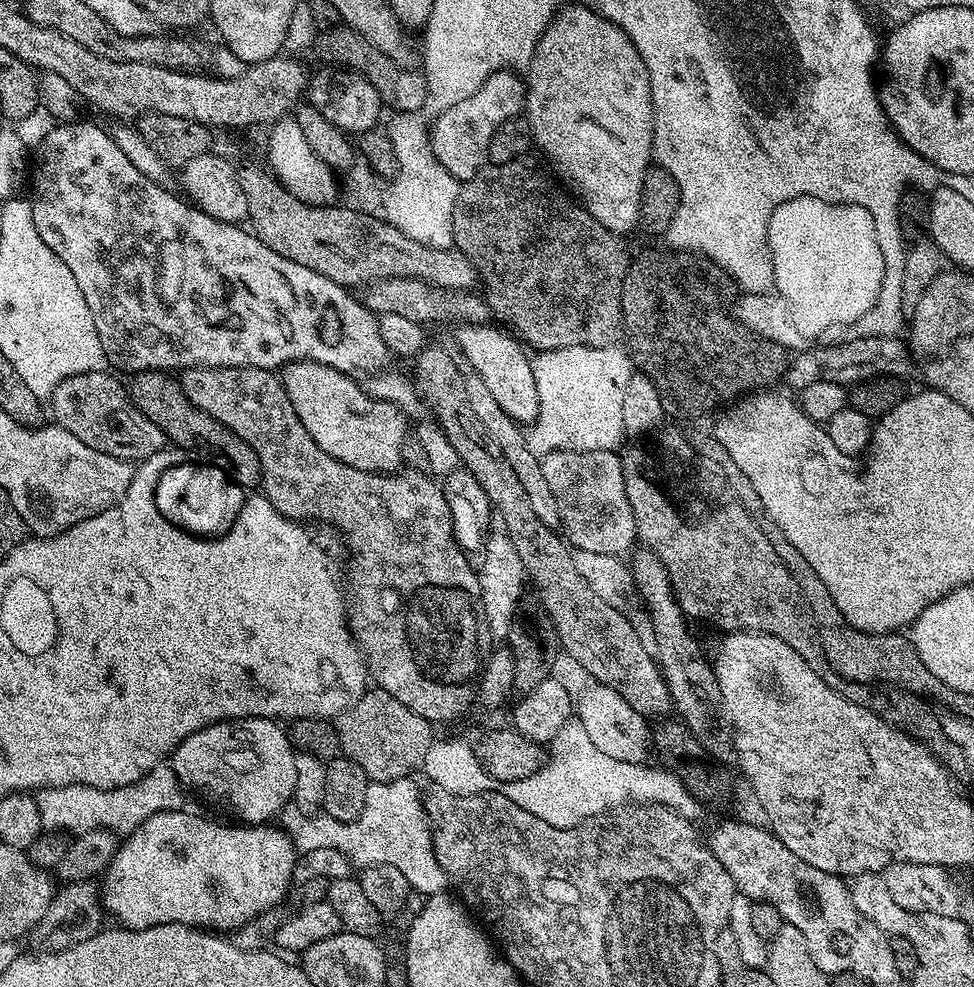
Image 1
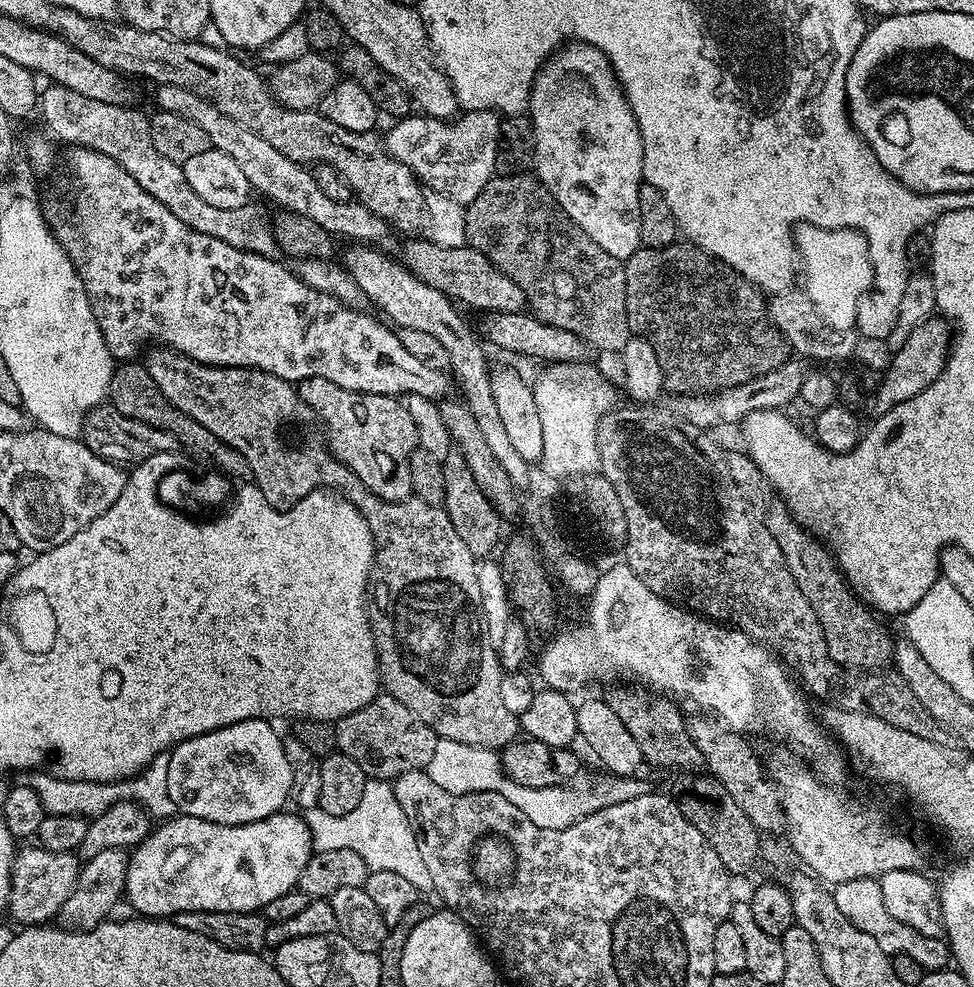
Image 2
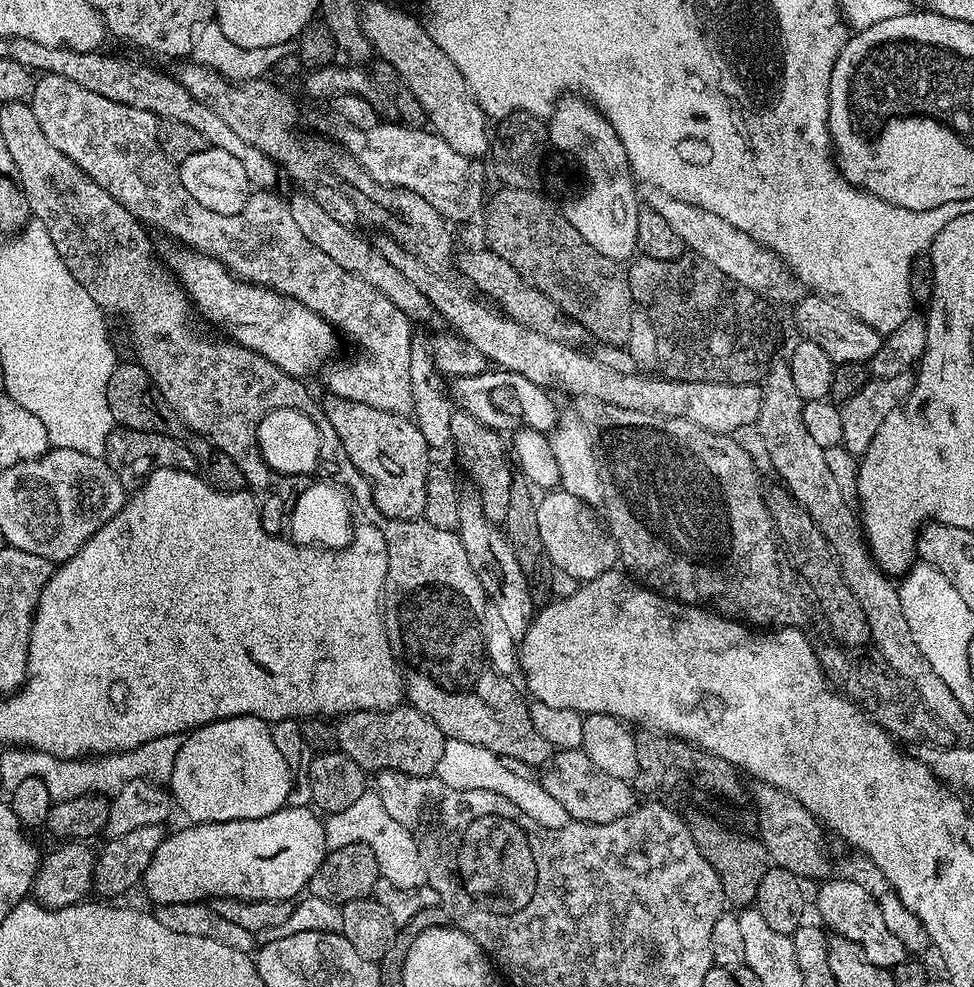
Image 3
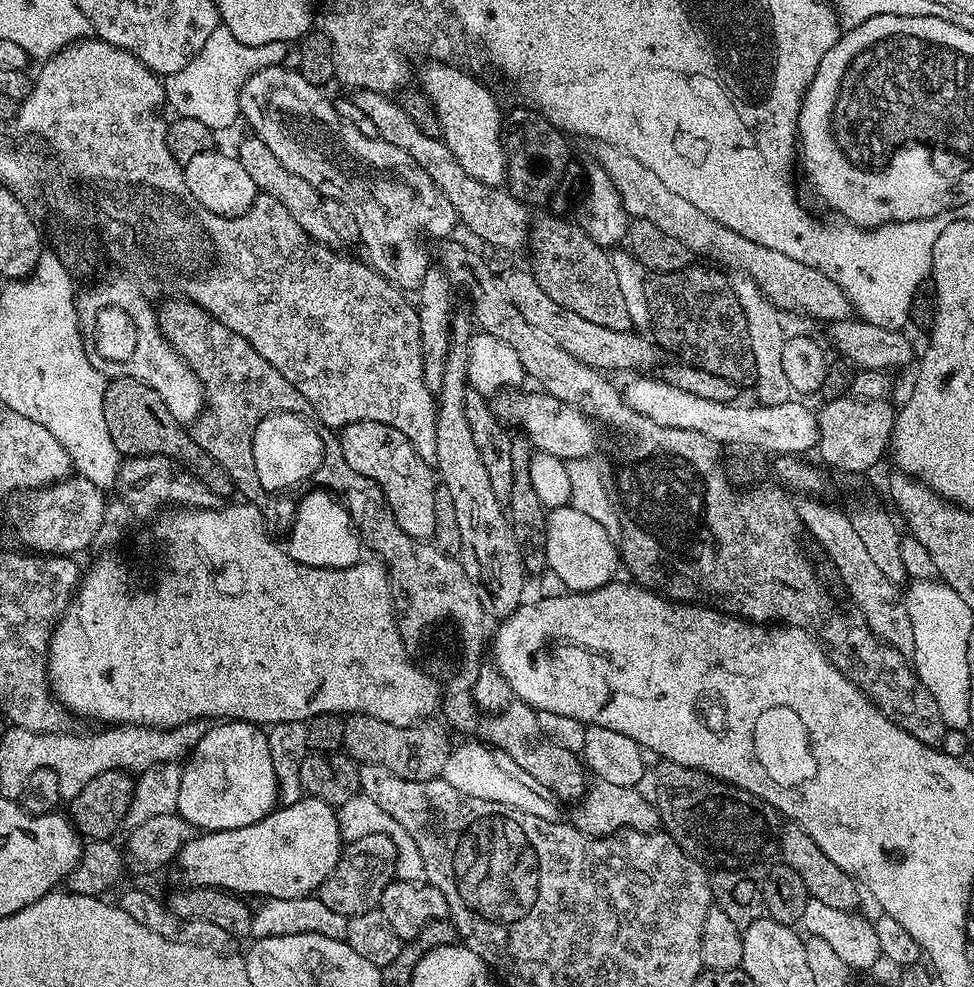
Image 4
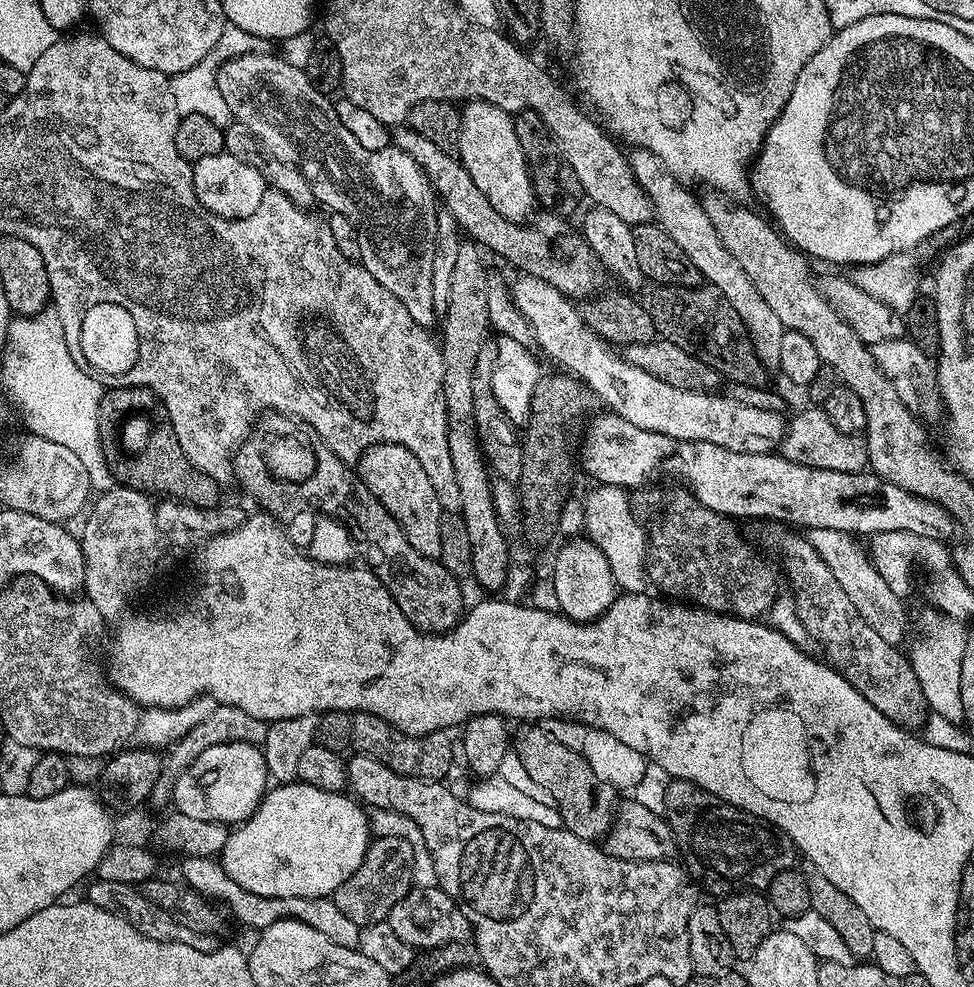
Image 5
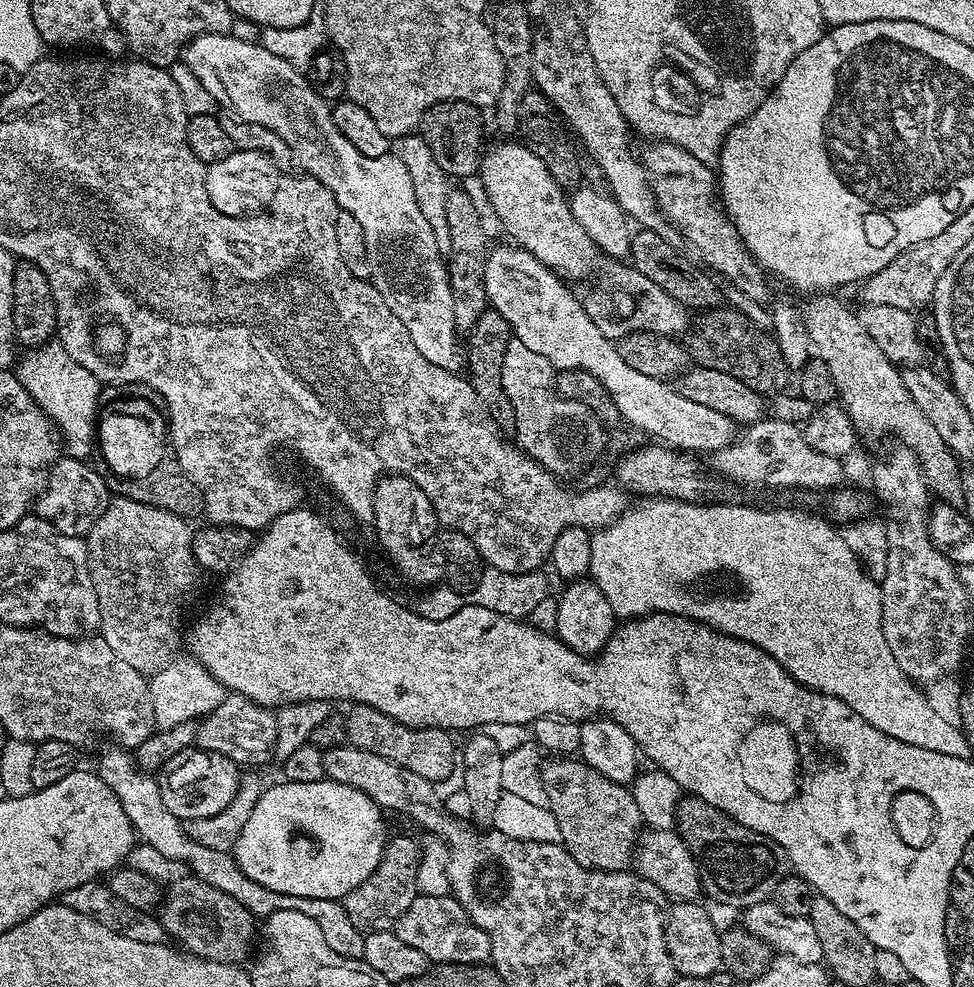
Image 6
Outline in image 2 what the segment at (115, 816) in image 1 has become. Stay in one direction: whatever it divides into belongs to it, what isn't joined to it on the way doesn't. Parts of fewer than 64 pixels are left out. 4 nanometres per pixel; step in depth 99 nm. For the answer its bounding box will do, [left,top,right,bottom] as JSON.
[14,752,176,818]

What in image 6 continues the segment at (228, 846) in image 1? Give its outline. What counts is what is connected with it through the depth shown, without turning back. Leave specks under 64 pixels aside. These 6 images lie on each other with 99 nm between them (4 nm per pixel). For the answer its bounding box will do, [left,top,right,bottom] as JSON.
[234,778,390,901]

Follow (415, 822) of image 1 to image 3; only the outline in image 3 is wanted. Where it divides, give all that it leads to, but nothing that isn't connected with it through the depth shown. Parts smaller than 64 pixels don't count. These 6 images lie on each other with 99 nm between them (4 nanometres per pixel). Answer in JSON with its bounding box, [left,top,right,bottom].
[323,790,425,888]

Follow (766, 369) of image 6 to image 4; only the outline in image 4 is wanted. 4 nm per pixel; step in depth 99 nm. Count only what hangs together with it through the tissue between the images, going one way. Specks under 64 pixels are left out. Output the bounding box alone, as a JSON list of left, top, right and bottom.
[645,266,756,386]

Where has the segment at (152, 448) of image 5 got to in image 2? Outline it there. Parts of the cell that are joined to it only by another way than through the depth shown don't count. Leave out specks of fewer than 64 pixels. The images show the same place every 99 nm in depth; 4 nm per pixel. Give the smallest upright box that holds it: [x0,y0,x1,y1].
[107,362,251,482]

